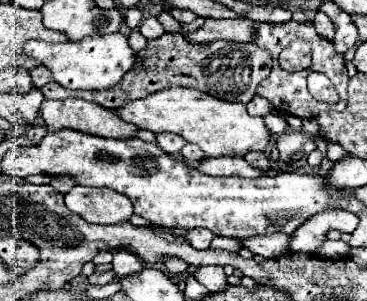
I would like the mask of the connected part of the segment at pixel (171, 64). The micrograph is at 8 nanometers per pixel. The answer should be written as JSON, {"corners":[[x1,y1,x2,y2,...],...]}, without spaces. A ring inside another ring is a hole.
{"corners":[[162,34,154,40,148,40,146,48,138,52,138,60,134,68,108,90,68,90,56,82,42,86,46,98,84,98,92,100,104,108,122,108,130,100,140,100,148,94,160,92,170,86,184,86,206,92,220,100,230,102,250,102,256,94,258,84,270,74,272,70,272,56,256,46,256,44,242,44,242,42,226,42,214,40,208,44,188,44,184,34]]}

